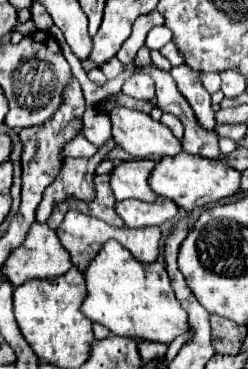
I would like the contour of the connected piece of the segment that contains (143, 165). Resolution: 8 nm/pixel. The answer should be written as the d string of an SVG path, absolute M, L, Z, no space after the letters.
M132 158L116 164L110 174L110 188L116 200L126 200L126 198L138 198L144 202L156 200L158 196L148 186L148 176L154 164L156 162L150 158L142 158L142 160Z

